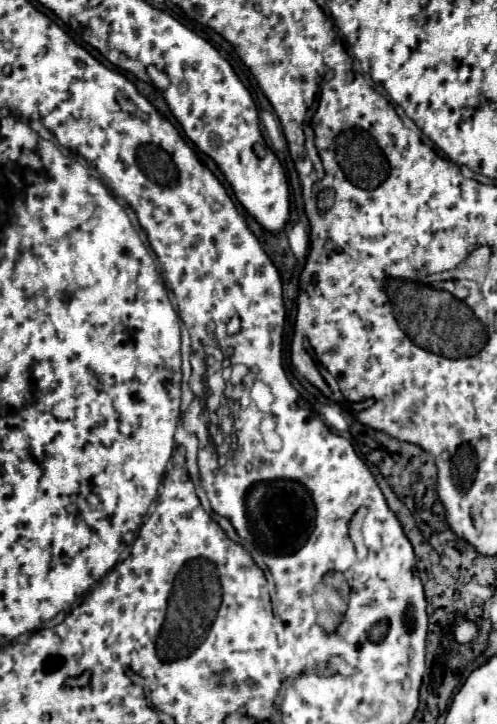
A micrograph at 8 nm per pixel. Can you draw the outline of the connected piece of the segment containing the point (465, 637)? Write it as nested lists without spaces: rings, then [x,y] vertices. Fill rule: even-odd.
[[[457,620],[455,622],[455,640],[457,642],[469,642],[475,636],[477,636],[475,624],[471,624],[469,620]]]

